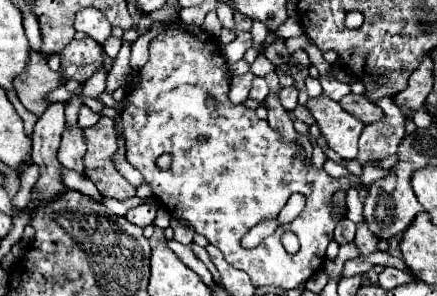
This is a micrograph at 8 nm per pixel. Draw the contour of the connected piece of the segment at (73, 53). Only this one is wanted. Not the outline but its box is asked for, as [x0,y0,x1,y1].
[60,38,102,84]

